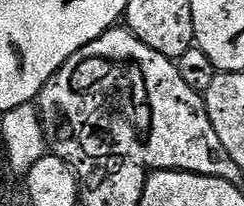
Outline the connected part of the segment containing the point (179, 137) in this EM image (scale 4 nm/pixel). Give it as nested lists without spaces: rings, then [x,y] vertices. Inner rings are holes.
[[[127,27],[107,29],[97,41],[90,42],[86,47],[72,55],[47,81],[46,87],[40,92],[36,103],[46,105],[44,107],[46,119],[52,117],[52,127],[56,127],[54,117],[78,115],[78,109],[74,109],[74,105],[78,107],[80,99],[76,99],[76,95],[72,95],[74,71],[84,61],[99,57],[119,59],[124,63],[137,61],[140,64],[140,71],[144,75],[142,89],[146,97],[148,93],[150,133],[139,139],[120,135],[118,137],[120,151],[124,151],[124,153],[132,151],[134,161],[136,161],[136,157],[138,157],[138,161],[142,161],[142,155],[144,155],[144,163],[148,163],[150,171],[180,169],[182,172],[194,172],[202,176],[225,176],[227,174],[228,152],[226,147],[222,145],[222,139],[218,137],[218,131],[214,129],[214,123],[210,121],[210,115],[204,106],[203,96],[195,93],[189,84],[182,79],[173,58],[162,55],[154,47],[148,47],[138,35],[132,33],[131,29]],[[66,107],[72,107],[72,109],[66,109]],[[54,109],[56,109],[56,113],[54,113]]]

